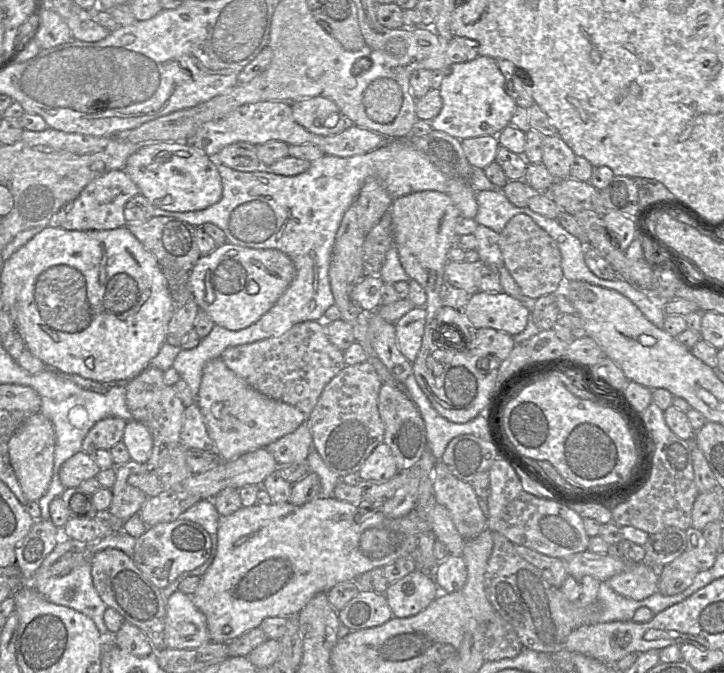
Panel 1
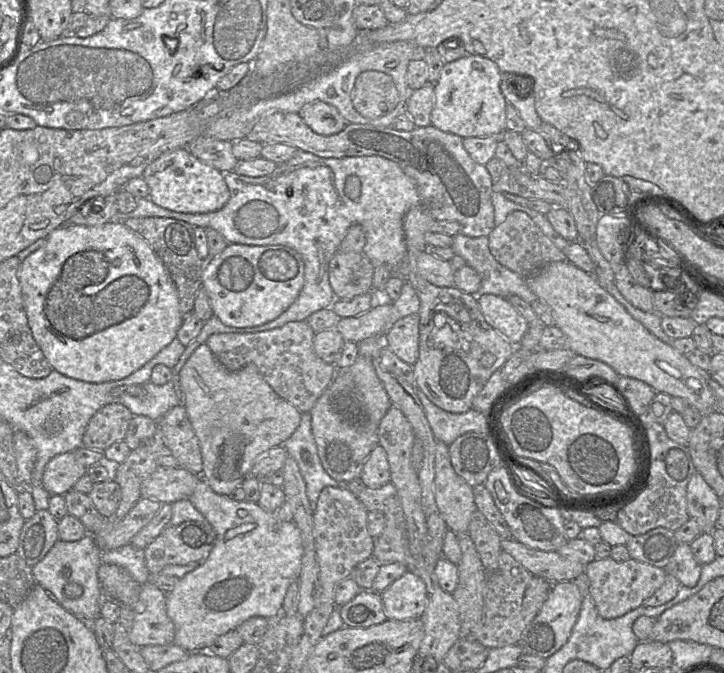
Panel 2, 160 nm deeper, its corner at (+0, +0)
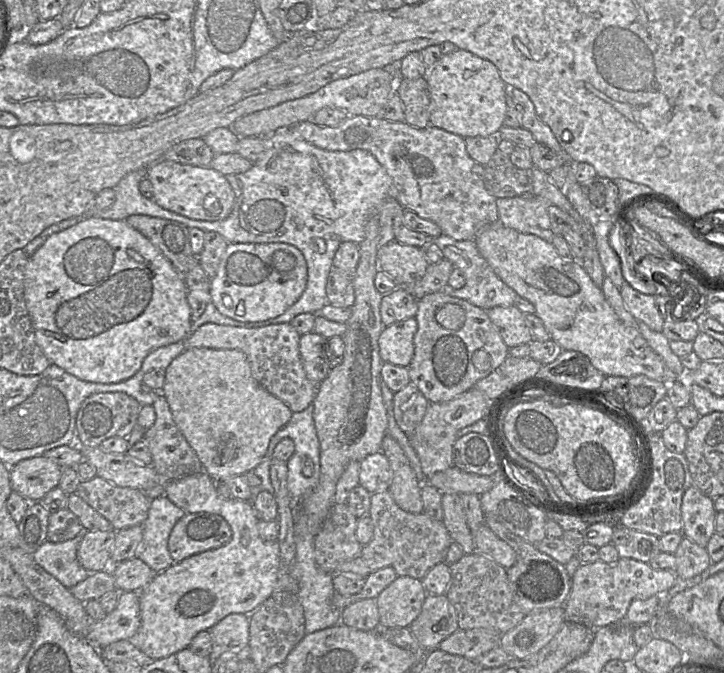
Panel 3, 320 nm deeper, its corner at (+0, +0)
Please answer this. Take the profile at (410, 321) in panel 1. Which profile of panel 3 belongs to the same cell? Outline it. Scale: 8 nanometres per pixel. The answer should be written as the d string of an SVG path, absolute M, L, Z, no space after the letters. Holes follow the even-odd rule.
M415 317L384 326L379 339L379 352L383 362L408 367L414 355Z

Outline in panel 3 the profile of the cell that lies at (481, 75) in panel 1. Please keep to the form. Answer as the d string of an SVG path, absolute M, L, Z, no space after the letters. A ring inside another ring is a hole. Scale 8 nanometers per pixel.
M462 49L445 54L428 69L429 125L466 137L497 135L504 125L507 84L489 60Z

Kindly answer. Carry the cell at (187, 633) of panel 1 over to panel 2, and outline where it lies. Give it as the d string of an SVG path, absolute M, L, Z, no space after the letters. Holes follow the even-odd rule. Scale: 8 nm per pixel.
M152 583L142 584L134 612L130 641L136 646L173 643L174 625L166 611L166 593Z

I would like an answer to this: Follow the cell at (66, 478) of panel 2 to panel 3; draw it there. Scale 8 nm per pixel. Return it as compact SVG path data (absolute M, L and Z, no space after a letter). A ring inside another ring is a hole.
M46 456L21 460L10 467L11 488L29 502L41 501L47 492L59 485L62 468L57 462Z

